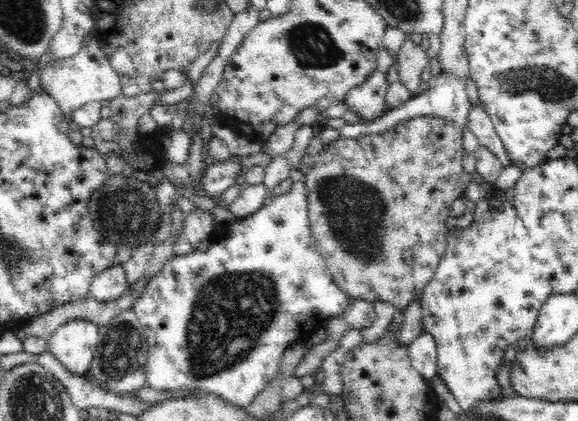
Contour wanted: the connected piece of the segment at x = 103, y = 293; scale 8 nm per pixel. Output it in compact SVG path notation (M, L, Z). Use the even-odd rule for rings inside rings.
M123 263L114 264L93 277L89 287L89 296L96 301L106 302L118 299L128 289L129 285L123 270Z

